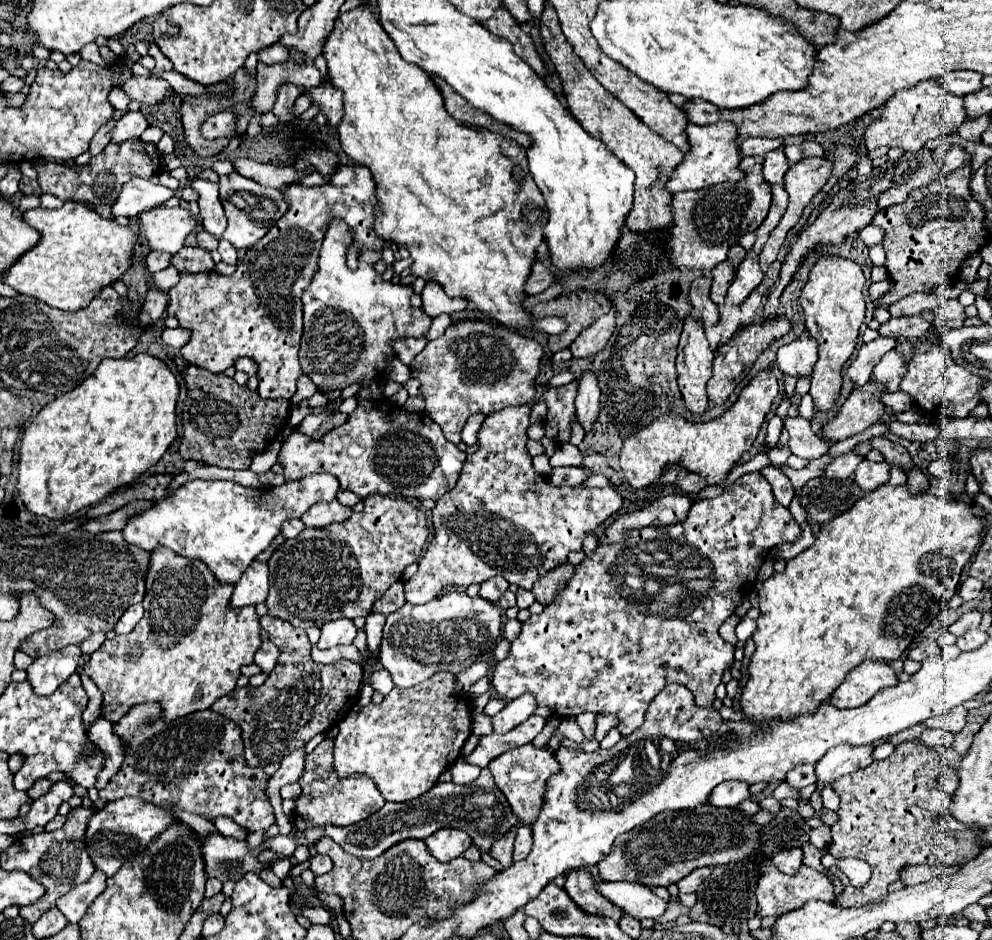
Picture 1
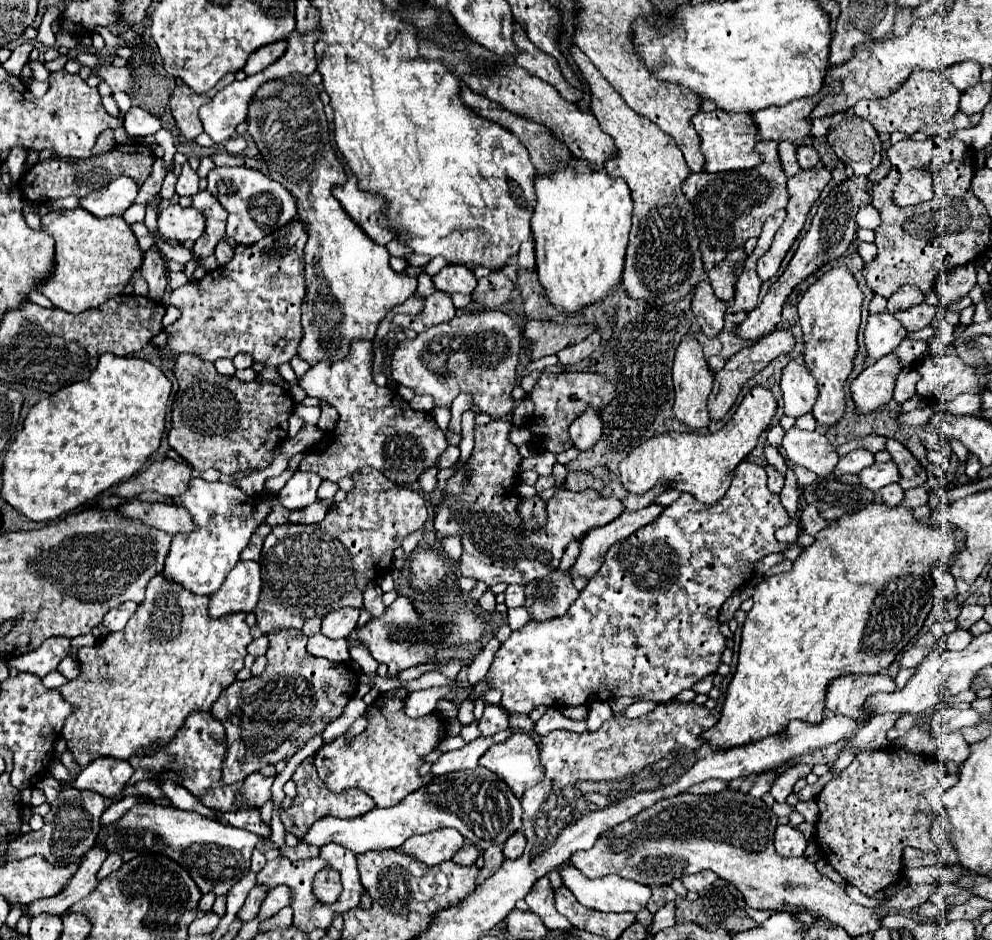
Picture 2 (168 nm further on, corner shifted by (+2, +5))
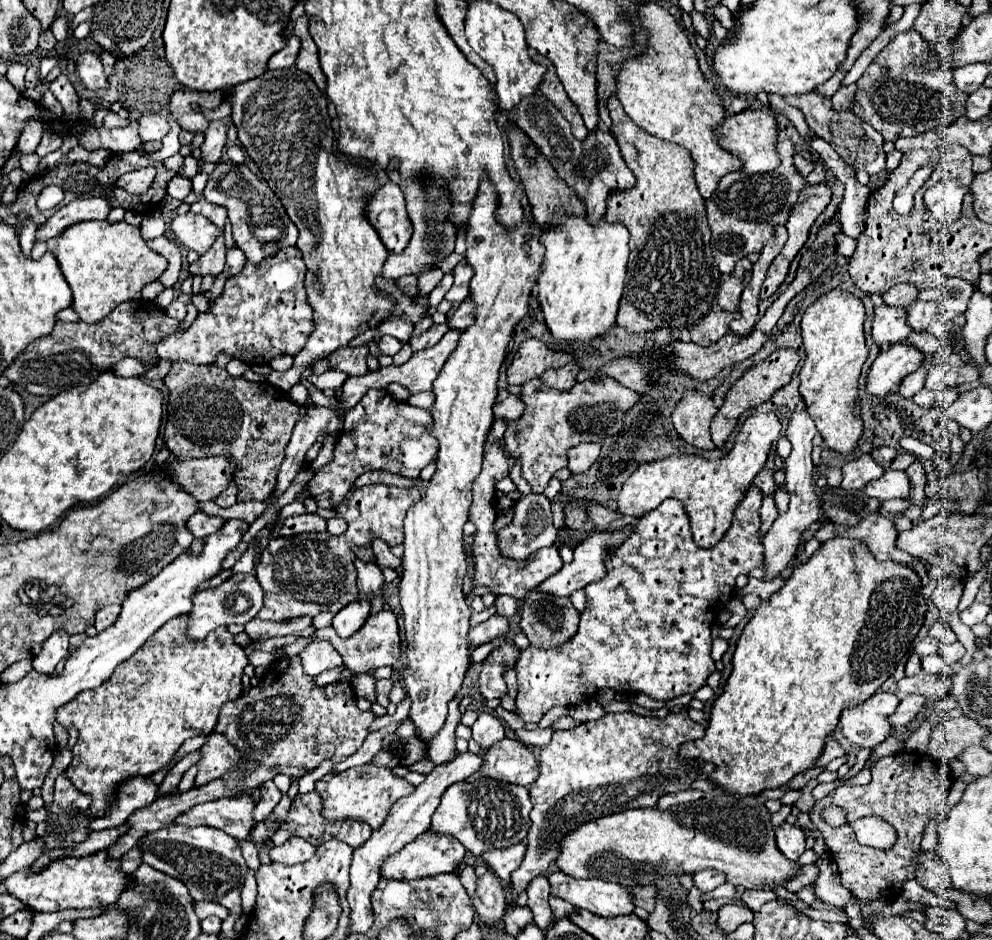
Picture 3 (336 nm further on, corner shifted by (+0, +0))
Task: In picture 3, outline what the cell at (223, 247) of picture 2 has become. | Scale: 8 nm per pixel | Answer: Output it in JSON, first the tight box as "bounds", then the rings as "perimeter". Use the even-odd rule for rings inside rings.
{"bounds":[224,248,246,278],"perimeter":[[[230,248],[228,250],[228,258],[226,258],[226,268],[224,268],[224,274],[230,278],[230,276],[236,276],[242,272],[246,264],[246,256],[244,252],[240,252],[240,248]]]}

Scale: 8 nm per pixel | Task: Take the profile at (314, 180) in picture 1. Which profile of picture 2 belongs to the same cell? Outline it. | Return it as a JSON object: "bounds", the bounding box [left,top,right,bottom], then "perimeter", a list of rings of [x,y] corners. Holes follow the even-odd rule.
{"bounds":[208,167,298,245],"perimeter":[[[214,167],[208,173],[208,191],[228,211],[226,235],[240,245],[254,245],[270,231],[292,221],[298,209],[296,197],[282,183],[248,167]]]}

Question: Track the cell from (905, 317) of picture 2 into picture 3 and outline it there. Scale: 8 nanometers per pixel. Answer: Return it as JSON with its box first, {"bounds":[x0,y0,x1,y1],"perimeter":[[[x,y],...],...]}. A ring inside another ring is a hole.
{"bounds":[906,300,938,332],"perimeter":[[[914,300],[906,310],[908,310],[908,324],[912,326],[912,330],[922,332],[928,328],[930,320],[936,316],[936,308],[938,302],[922,302],[922,300]]]}

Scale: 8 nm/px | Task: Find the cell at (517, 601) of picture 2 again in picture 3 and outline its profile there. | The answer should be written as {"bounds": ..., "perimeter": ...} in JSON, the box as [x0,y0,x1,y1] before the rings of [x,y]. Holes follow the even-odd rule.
{"bounds":[494,596,516,616],"perimeter":[[[498,596],[494,606],[496,606],[496,614],[500,614],[500,616],[514,616],[516,614],[516,598]]]}

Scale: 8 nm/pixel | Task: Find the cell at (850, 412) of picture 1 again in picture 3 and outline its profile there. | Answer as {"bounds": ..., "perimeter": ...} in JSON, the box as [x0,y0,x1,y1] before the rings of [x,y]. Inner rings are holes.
{"bounds":[868,342,924,396],"perimeter":[[[908,342],[892,344],[888,350],[880,352],[868,372],[868,392],[874,396],[884,396],[888,392],[898,392],[904,376],[914,372],[924,360],[924,354]]]}

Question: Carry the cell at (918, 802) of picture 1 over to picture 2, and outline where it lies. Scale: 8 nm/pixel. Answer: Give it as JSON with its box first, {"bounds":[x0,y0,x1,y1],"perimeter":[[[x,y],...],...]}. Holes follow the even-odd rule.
{"bounds":[816,747,944,897],"perimeter":[[[888,747],[880,751],[858,753],[856,759],[834,779],[830,779],[820,795],[816,797],[820,817],[816,825],[816,839],[826,855],[828,863],[854,887],[858,887],[866,897],[876,895],[888,885],[900,879],[902,871],[902,851],[904,847],[916,847],[920,851],[934,851],[936,845],[930,835],[932,827],[932,805],[924,797],[924,791],[934,789],[944,777],[944,763],[934,755],[916,755],[902,751],[898,747]]]}

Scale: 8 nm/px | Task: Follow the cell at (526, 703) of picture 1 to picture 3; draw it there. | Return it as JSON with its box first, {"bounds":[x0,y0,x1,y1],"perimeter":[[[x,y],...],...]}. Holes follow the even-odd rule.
{"bounds":[472,712,506,750],"perimeter":[[[482,712],[478,720],[472,724],[472,738],[480,744],[482,750],[488,750],[494,742],[502,740],[504,736],[506,734],[504,734],[502,722],[488,712]]]}

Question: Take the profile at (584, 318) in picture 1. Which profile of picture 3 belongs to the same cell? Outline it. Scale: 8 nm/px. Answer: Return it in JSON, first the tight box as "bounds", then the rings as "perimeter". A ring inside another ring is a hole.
{"bounds":[506,338,572,386],"perimeter":[[[528,338],[520,344],[516,350],[508,370],[506,370],[506,382],[510,386],[526,384],[532,378],[540,378],[546,370],[550,368],[560,368],[572,360],[570,354],[564,352],[554,352],[546,348],[540,340]]]}

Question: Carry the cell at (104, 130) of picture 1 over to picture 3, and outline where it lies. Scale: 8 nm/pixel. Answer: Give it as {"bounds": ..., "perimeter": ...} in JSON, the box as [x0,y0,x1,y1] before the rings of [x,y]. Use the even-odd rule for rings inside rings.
{"bounds":[76,52,108,90],"perimeter":[[[82,52],[76,60],[76,68],[78,68],[80,80],[84,82],[87,89],[98,90],[108,87],[104,66],[102,66],[100,58],[94,52]]]}

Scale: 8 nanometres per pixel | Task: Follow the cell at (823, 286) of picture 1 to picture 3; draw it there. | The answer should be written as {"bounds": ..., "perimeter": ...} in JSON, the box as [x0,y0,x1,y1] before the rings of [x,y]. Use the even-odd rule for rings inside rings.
{"bounds":[800,290,868,454],"perimeter":[[[832,290],[820,296],[802,316],[800,334],[806,360],[800,370],[800,394],[826,446],[838,454],[852,454],[864,434],[858,406],[858,378],[868,358],[864,340],[864,304],[850,292]]]}

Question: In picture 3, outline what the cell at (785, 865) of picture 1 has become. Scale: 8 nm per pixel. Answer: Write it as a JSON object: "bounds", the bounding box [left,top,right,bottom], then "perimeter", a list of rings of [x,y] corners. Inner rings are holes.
{"bounds":[776,822,806,860],"perimeter":[[[784,822],[776,828],[776,846],[788,860],[798,860],[798,856],[806,850],[804,842],[806,836],[798,824]]]}

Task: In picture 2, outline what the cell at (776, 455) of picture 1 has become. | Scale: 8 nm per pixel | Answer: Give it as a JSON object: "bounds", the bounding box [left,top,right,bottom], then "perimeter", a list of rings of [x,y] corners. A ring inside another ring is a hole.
{"bounds":[766,465,784,493],"perimeter":[[[766,465],[766,473],[768,473],[768,485],[772,493],[780,493],[784,487],[784,473],[776,471],[772,465]]]}

